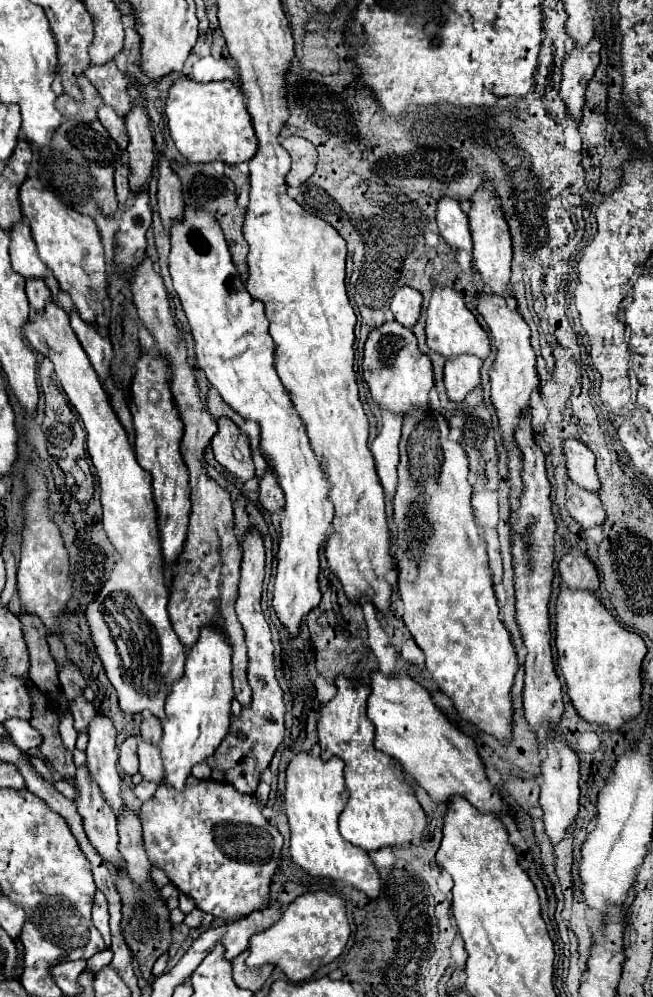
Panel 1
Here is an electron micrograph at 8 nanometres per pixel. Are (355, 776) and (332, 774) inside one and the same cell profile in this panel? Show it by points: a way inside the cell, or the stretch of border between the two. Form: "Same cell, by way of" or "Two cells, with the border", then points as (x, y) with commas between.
Two cells, with the border (322, 757), (339, 757), (345, 763), (344, 779), (349, 797), (346, 807), (344, 807), (339, 816), (340, 830)

